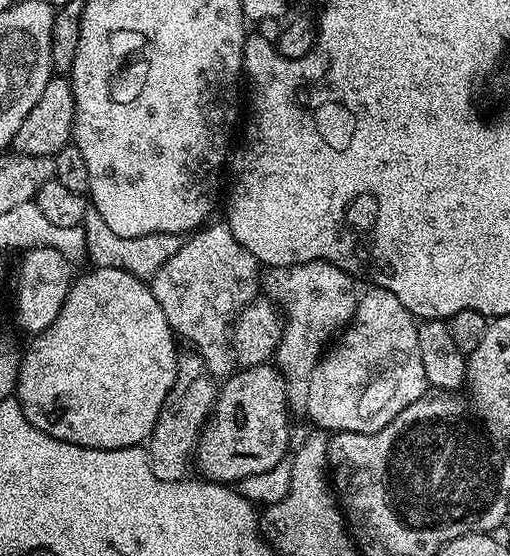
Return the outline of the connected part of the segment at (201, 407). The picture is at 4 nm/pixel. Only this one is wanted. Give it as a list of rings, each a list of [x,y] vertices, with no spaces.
[[[181,354],[176,360],[176,380],[162,405],[162,413],[158,415],[152,437],[146,444],[154,477],[171,483],[189,478],[188,467],[190,471],[194,463],[196,442],[200,440],[200,432],[204,430],[204,424],[216,406],[217,380],[208,372],[200,355],[188,354]]]

